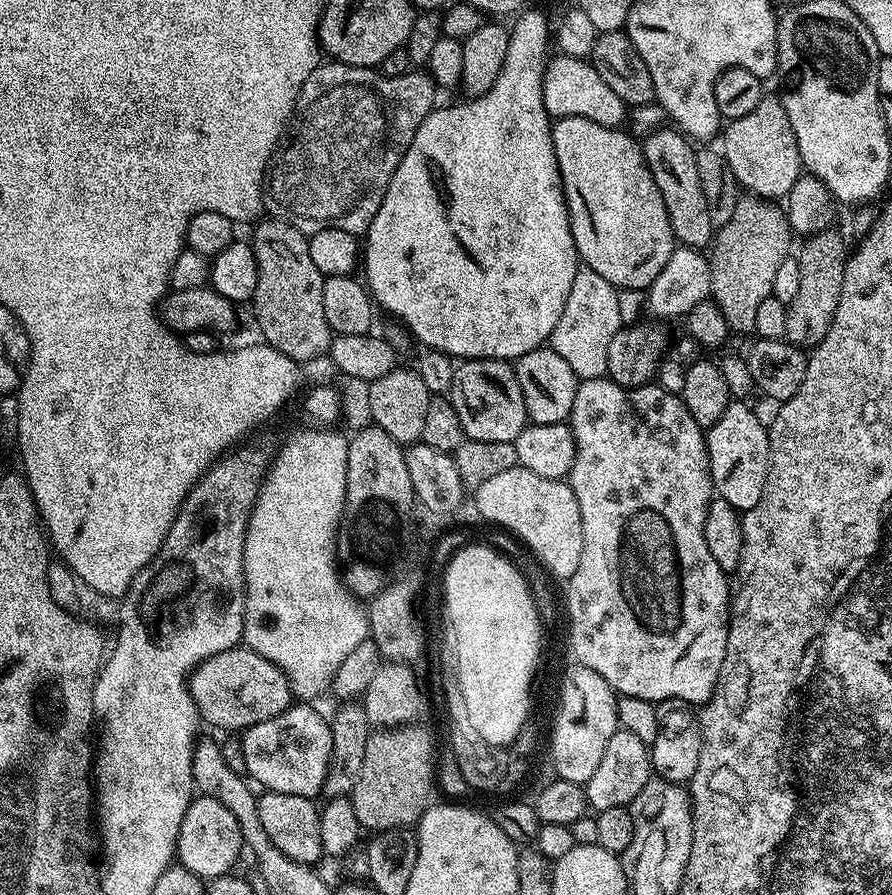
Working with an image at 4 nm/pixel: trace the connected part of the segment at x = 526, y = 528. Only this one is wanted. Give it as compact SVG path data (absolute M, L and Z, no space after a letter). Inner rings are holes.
M517 466L482 482L475 488L474 496L481 518L515 536L535 559L537 556L556 575L557 581L568 581L574 570L578 570L578 561L582 558L582 514L578 510L578 498L574 498L567 482L541 478L539 474L530 474L530 470Z

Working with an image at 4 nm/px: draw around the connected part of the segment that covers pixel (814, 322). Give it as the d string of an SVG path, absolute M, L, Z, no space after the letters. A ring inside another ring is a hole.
M836 230L819 232L817 236L807 237L798 253L800 262L800 279L798 294L786 306L786 330L784 339L790 344L804 350L811 350L826 338L830 330L830 322L834 322L834 314L838 310L838 298L842 298L842 278L844 267L850 255L844 249L844 240Z

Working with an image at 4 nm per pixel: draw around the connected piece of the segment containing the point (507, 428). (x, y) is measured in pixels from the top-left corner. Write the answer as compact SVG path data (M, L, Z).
M460 360L453 370L450 399L469 440L514 442L529 423L515 367L507 360Z

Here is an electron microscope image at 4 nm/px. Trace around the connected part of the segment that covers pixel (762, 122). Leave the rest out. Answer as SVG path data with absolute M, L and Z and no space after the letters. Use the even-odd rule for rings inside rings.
M765 94L750 114L727 121L723 136L722 155L741 189L773 202L787 197L790 186L794 186L796 179L802 175L802 165L798 142L794 138L794 130L790 130L790 118L786 118L779 95Z

